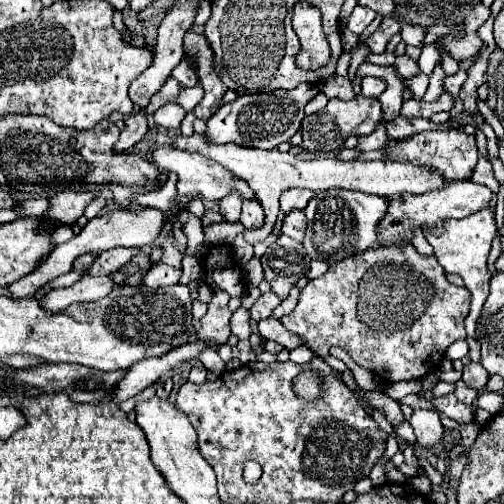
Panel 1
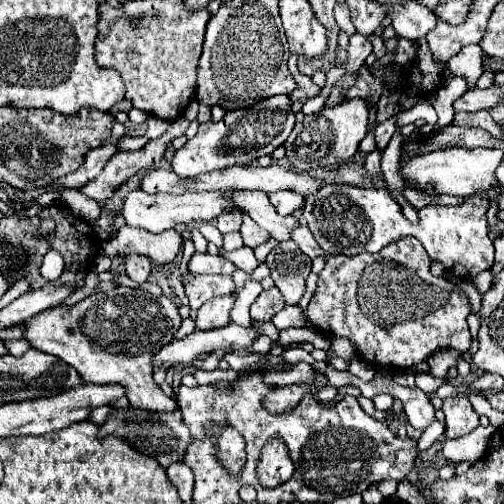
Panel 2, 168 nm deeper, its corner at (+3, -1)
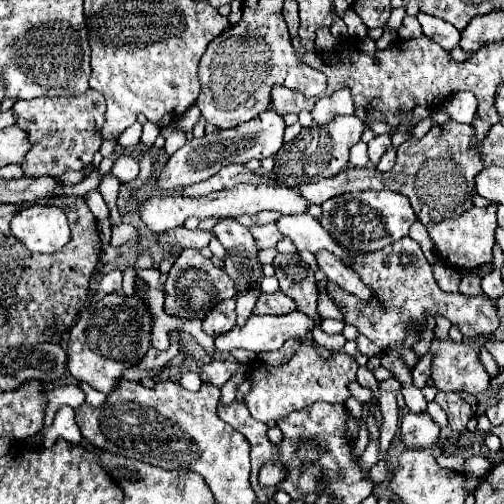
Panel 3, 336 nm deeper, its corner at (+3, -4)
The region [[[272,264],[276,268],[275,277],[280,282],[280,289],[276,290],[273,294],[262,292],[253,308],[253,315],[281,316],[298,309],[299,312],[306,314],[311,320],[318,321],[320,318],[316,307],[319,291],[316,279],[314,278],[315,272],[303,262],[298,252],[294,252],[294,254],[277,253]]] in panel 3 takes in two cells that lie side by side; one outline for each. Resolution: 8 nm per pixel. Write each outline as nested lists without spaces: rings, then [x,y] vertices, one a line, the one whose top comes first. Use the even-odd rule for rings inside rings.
[[[298,252],[277,253],[272,264],[276,268],[275,277],[280,282],[279,290],[292,298],[299,312],[318,321],[320,318],[316,307],[319,291],[314,278],[315,272],[303,262]]]
[[[276,290],[273,294],[262,292],[253,308],[253,315],[281,316],[297,310],[295,302],[282,290]]]

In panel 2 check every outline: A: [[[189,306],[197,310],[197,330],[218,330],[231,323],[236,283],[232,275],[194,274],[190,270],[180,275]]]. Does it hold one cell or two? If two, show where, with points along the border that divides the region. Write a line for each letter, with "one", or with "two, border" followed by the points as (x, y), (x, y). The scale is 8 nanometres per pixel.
A: two, border (234, 296), (219, 295), (212, 297), (206, 300), (197, 310)

